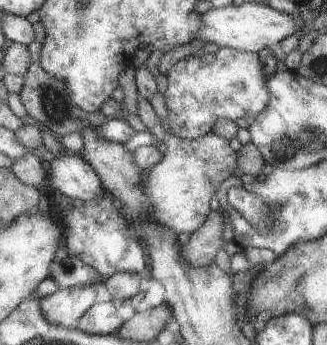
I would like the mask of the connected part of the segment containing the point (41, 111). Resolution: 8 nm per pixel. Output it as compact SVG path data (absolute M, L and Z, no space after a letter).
M37 61L31 62L22 75L22 85L18 90L18 97L23 103L26 120L38 124L49 130L57 139L70 132L78 132L83 125L91 128L98 127L105 117L98 111L86 113L71 104L67 91L60 80L50 77Z

